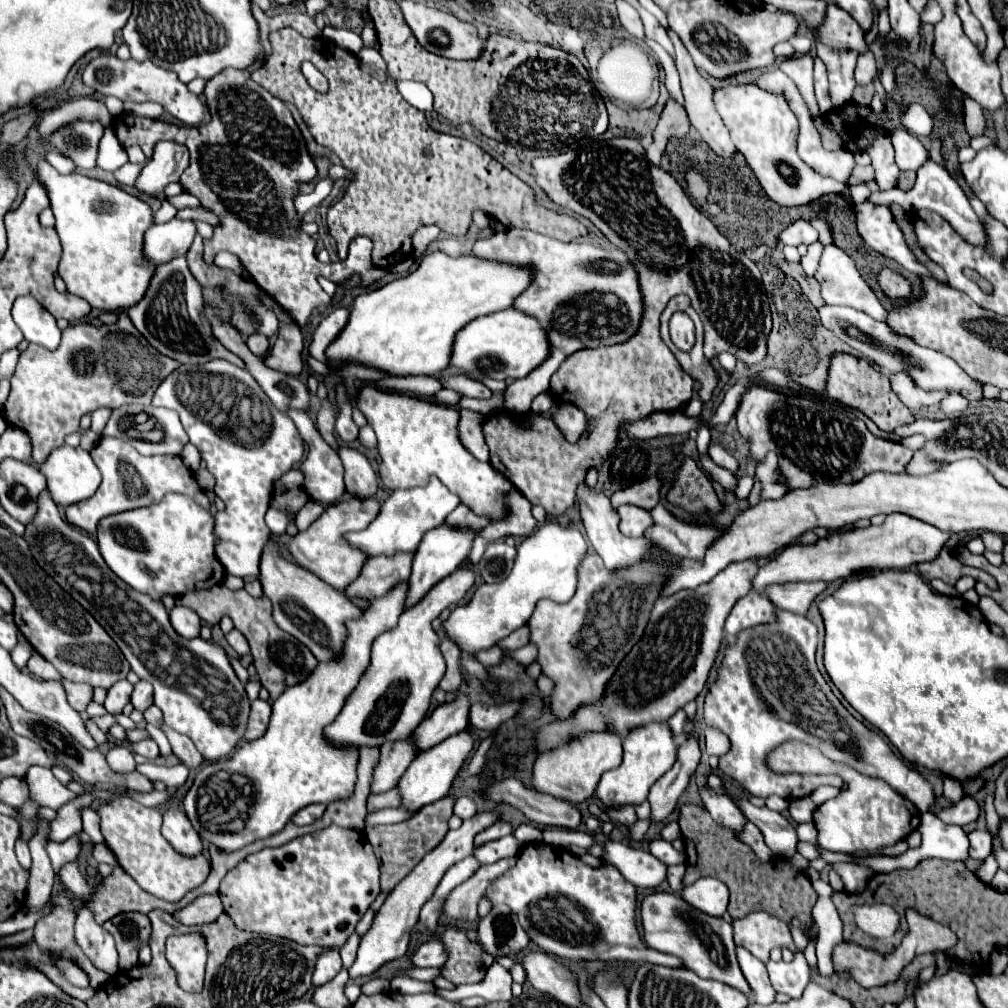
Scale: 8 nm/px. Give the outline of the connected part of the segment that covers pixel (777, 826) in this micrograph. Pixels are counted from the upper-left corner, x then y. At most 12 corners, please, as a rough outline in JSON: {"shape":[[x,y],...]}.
{"shape":[[740,809],[762,831],[776,857],[798,851],[796,829],[782,813],[758,809]]}

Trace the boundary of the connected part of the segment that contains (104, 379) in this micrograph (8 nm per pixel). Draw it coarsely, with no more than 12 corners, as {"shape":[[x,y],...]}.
{"shape":[[124,319],[28,345],[4,415],[38,465],[98,407],[150,405],[180,363]]}

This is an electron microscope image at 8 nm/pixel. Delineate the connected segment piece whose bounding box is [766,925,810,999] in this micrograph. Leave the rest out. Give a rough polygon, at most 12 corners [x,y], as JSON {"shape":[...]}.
{"shape":[[790,925],[796,943],[792,963],[768,961],[770,983],[778,993],[800,999],[810,969],[808,941]]}

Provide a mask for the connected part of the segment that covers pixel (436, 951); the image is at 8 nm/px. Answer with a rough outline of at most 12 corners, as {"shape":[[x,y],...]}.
{"shape":[[440,941],[418,947],[416,967],[442,967],[448,951]]}

